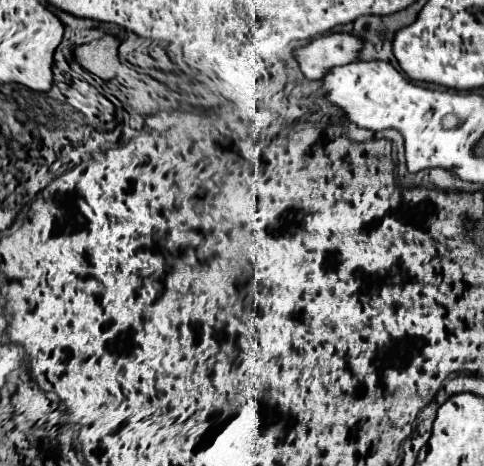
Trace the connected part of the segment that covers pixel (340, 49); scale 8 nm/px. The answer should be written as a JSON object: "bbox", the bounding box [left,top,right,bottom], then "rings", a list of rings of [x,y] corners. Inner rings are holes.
{"bbox":[292,33,362,79],"rings":[[[330,33],[296,47],[292,55],[306,79],[322,79],[330,67],[356,61],[360,47],[362,41],[354,35]]]}

